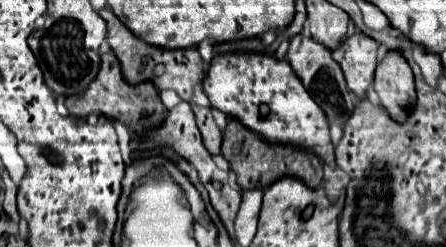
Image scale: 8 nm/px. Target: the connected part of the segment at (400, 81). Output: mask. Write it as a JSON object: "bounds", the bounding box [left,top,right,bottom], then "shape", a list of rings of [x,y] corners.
{"bounds":[374,52,416,122],"shape":[[[388,52],[376,68],[374,90],[382,108],[396,122],[404,122],[410,116],[410,108],[416,104],[414,74],[400,52]]]}

